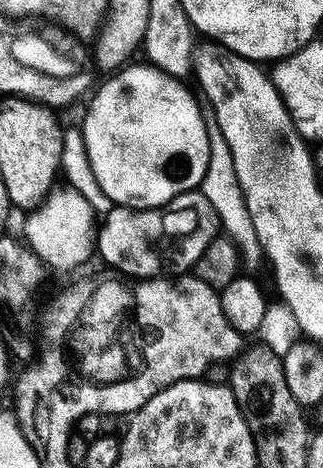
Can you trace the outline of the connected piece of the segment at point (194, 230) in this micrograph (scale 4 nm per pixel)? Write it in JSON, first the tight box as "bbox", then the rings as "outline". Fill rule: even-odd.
{"bbox":[98,190,221,278],"outline":[[[199,190],[178,194],[169,204],[161,208],[121,208],[109,207],[108,217],[98,228],[98,256],[101,256],[112,268],[117,268],[117,273],[128,278],[156,278],[163,274],[168,278],[175,278],[189,270],[195,269],[198,258],[221,235],[220,219],[210,206],[210,198],[206,198]]]}

